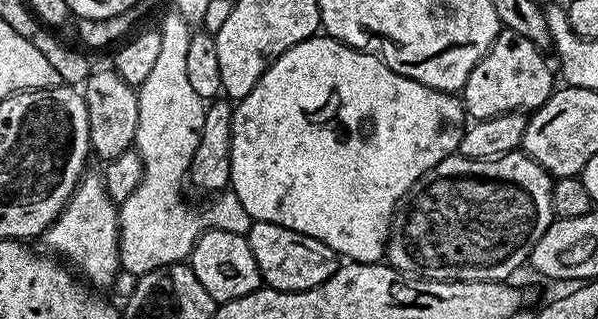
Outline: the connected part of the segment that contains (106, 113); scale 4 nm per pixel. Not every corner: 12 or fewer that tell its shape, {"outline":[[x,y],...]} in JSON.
{"outline":[[116,70],[82,86],[91,152],[101,162],[133,148],[138,93]]}

